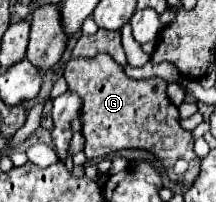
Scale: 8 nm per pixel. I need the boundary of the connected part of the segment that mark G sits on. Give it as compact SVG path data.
M98 53L94 57L72 57L66 63L64 79L68 89L78 93L84 101L80 117L86 139L84 153L88 161L128 147L148 149L164 163L172 181L184 185L192 185L192 181L196 181L200 159L192 149L194 137L190 131L180 127L178 109L170 103L166 95L168 83L162 77L142 81L130 79L108 53Z

